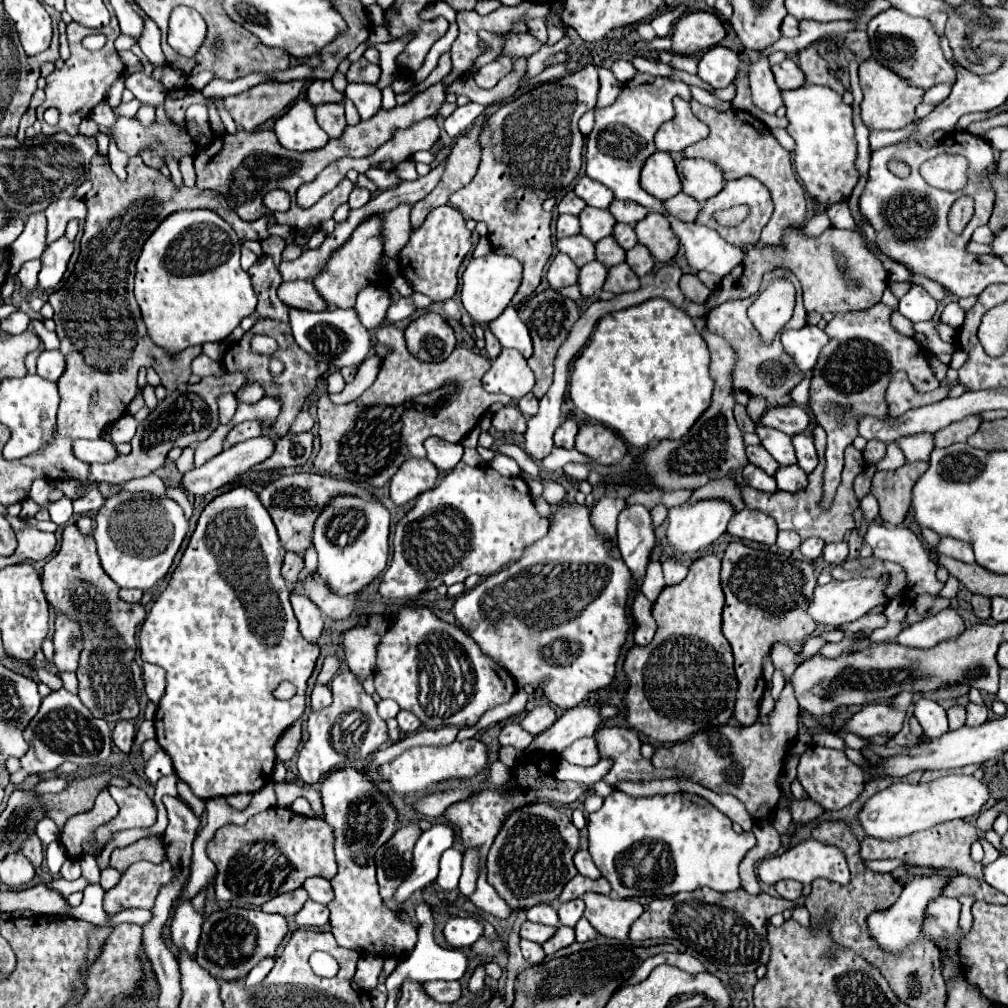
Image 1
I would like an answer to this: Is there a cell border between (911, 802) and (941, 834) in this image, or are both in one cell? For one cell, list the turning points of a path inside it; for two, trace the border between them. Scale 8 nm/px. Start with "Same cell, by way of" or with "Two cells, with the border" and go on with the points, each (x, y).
Two cells, with the border (867, 836), (882, 841), (895, 841), (912, 833), (944, 824), (946, 821), (966, 820)

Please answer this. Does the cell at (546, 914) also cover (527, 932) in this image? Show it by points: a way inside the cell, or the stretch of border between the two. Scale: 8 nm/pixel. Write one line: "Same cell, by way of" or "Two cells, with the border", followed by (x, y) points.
Two cells, with the border (527, 920), (531, 921), (532, 923), (539, 923), (542, 925), (557, 927)

